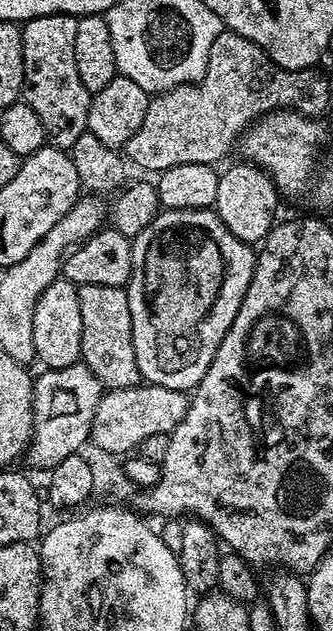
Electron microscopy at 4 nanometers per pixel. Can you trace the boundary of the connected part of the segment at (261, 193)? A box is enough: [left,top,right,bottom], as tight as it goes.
[214,161,281,245]

